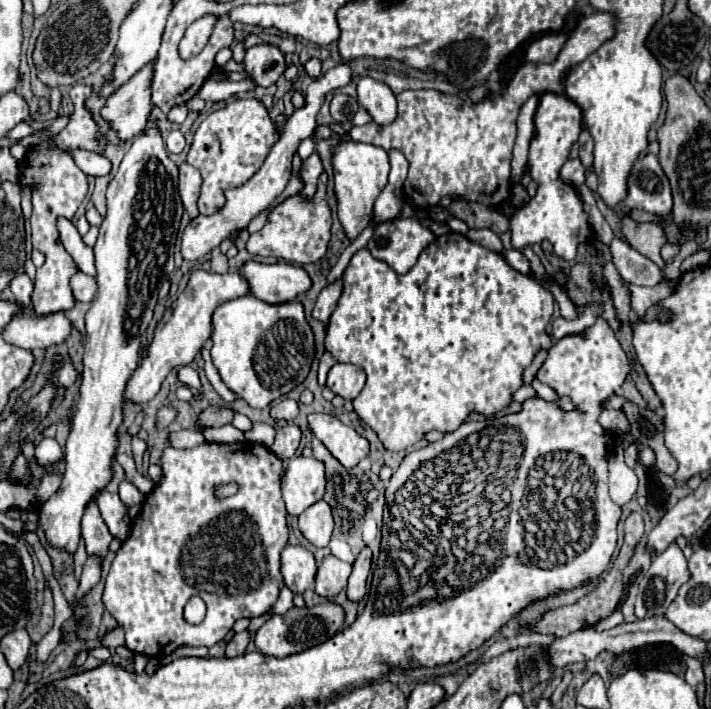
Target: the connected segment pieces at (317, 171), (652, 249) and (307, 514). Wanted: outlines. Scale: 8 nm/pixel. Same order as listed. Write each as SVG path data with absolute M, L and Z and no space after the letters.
M314 151L311 156L303 162L301 168L301 178L304 181L304 188L301 191L307 199L313 197L317 191L317 179L323 172L320 156Z
M623 215L621 217L621 231L623 231L625 241L633 249L637 249L641 255L651 259L659 269L665 269L665 263L659 255L659 249L667 243L661 225L657 225L657 223L641 223L639 225L631 217Z
M317 501L299 515L299 531L315 547L327 547L333 533L331 507L325 501Z

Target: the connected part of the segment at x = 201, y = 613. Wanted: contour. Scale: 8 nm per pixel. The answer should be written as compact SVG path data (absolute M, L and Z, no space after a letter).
M191 597L189 599L189 603L185 605L185 619L193 625L197 625L205 619L205 603L201 601L201 597Z

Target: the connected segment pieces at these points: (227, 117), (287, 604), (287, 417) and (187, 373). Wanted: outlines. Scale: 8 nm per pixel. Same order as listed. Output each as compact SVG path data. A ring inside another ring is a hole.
M239 99L225 109L219 109L203 119L195 131L195 139L187 161L203 175L203 187L199 197L199 213L211 215L213 209L225 203L225 191L243 185L265 161L279 135L273 129L271 117L265 105L257 99Z
M283 587L277 603L273 605L273 613L281 613L281 615L283 615L283 613L289 611L291 607L293 607L293 593L291 593L287 587Z
M283 399L283 401L277 401L273 407L271 407L271 417L275 421L293 421L299 413L299 407L293 399Z
M185 365L185 367L179 369L179 381L188 388L201 389L199 375L197 375L197 371L195 371L193 367L189 367L189 365Z

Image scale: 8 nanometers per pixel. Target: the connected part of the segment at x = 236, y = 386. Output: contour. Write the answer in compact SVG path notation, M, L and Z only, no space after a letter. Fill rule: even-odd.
M243 295L219 305L213 313L213 363L223 379L223 383L251 407L267 407L273 399L287 395L291 389L301 385L311 371L315 359L315 339L313 331L305 319L305 309L299 301L289 303L265 303L253 295Z

